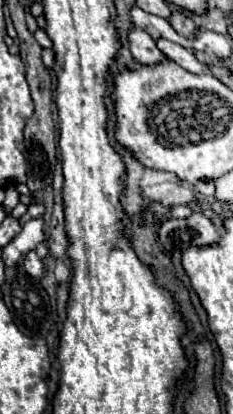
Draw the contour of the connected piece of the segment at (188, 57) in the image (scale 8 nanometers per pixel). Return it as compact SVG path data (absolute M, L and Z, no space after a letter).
M165 38L155 40L155 44L157 44L157 48L159 48L167 58L175 60L179 66L183 66L183 68L185 68L185 70L189 70L189 72L201 74L201 72L205 72L205 70L207 70L207 68L205 68L205 64L201 64L201 62L193 56L193 52L189 52L187 48L179 46L179 44L173 44L173 42L165 40Z

